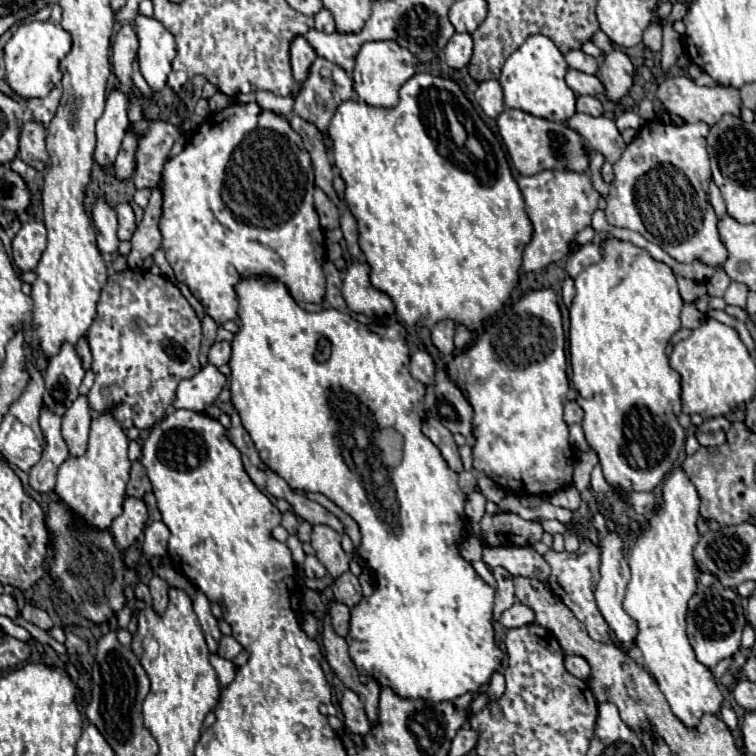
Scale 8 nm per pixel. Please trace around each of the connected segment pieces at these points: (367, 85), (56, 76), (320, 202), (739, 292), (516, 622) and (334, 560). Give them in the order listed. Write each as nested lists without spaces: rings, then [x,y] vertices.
[[[367,42],[361,46],[353,70],[355,92],[369,106],[393,108],[399,100],[399,88],[417,72],[417,68],[417,58],[413,58],[413,54],[409,54],[409,50],[401,48],[397,42]]]
[[[31,22],[17,28],[5,44],[5,80],[15,94],[25,100],[45,98],[51,88],[61,82],[59,60],[71,50],[71,36],[53,22]]]
[[[315,188],[315,208],[321,218],[321,226],[325,230],[333,230],[339,226],[339,210],[337,206],[327,198],[327,194],[321,188]]]
[[[731,282],[731,286],[727,288],[723,300],[727,304],[731,304],[731,306],[739,306],[739,308],[747,310],[747,306],[745,306],[745,302],[747,302],[747,288],[743,284],[739,284],[739,282]]]
[[[515,602],[511,608],[507,608],[499,622],[505,626],[505,628],[519,628],[519,626],[525,626],[525,624],[531,624],[535,620],[535,612],[531,608],[527,608],[525,604],[521,602]]]
[[[325,524],[313,526],[311,546],[315,548],[315,556],[327,568],[333,578],[339,578],[349,570],[349,554],[341,548],[341,534]]]

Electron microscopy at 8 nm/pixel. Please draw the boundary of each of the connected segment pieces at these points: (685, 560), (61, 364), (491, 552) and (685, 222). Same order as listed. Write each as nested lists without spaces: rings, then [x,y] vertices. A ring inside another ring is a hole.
[[[681,468],[673,470],[665,482],[663,482],[663,498],[661,498],[661,510],[649,518],[651,528],[647,532],[641,532],[639,538],[635,540],[635,546],[631,548],[629,554],[629,568],[631,568],[631,582],[627,586],[627,596],[623,600],[625,612],[637,622],[639,626],[639,636],[637,636],[637,646],[643,652],[645,668],[653,674],[659,690],[667,698],[671,712],[687,726],[695,728],[701,720],[703,714],[715,714],[719,716],[721,712],[721,702],[723,702],[723,692],[717,686],[711,670],[703,666],[693,652],[693,646],[687,638],[687,602],[697,590],[697,578],[695,578],[695,560],[693,560],[693,550],[699,540],[697,534],[697,522],[699,518],[699,496],[695,486],[685,478],[685,472]]]
[[[63,342],[59,352],[49,360],[43,404],[47,404],[53,412],[63,416],[65,410],[73,404],[73,398],[79,396],[83,376],[85,376],[83,362],[75,346]]]
[[[485,546],[483,548],[483,562],[489,568],[503,566],[509,570],[513,576],[525,576],[525,578],[535,578],[541,582],[547,582],[551,568],[545,562],[541,554],[537,554],[531,546]]]
[[[660,121],[643,124],[637,138],[625,148],[623,156],[613,164],[615,180],[611,182],[611,192],[607,196],[605,214],[607,214],[609,224],[639,232],[649,242],[659,244],[677,262],[703,262],[707,266],[717,268],[717,266],[723,266],[729,252],[719,238],[719,230],[717,230],[719,220],[717,220],[713,206],[709,204],[707,194],[705,194],[708,192],[711,180],[707,134],[709,134],[709,126],[703,122],[680,126],[665,124]],[[659,140],[665,140],[665,142],[677,140],[679,144],[675,146],[675,150],[671,150],[673,146],[663,148],[659,144]]]

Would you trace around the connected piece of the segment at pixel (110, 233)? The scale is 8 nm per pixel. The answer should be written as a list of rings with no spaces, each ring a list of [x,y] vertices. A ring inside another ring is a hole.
[[[103,196],[95,200],[93,212],[91,212],[93,228],[97,232],[97,246],[103,254],[113,254],[117,252],[119,238],[117,238],[117,216],[115,210],[107,204]]]

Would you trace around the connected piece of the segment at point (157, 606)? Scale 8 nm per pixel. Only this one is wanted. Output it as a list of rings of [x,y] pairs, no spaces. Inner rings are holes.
[[[153,576],[149,580],[149,590],[151,590],[151,596],[153,596],[151,608],[161,614],[165,610],[165,606],[167,606],[167,590],[169,590],[169,584],[163,578]]]

